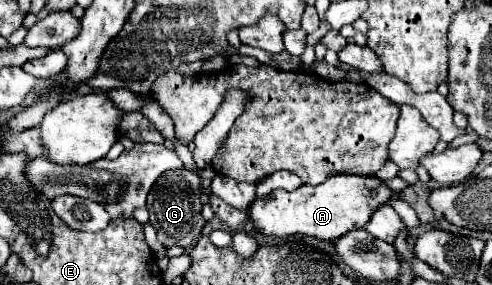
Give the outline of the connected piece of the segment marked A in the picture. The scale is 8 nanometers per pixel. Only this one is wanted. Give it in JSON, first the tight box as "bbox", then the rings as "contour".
{"bbox":[249,176,397,240],"contour":[[[333,176],[319,186],[303,184],[301,188],[287,192],[277,190],[269,198],[259,198],[249,208],[249,218],[257,232],[263,236],[289,238],[295,234],[311,236],[317,240],[335,240],[351,230],[359,230],[369,220],[369,214],[377,206],[387,204],[389,198],[397,198],[379,178],[375,176]]]}

